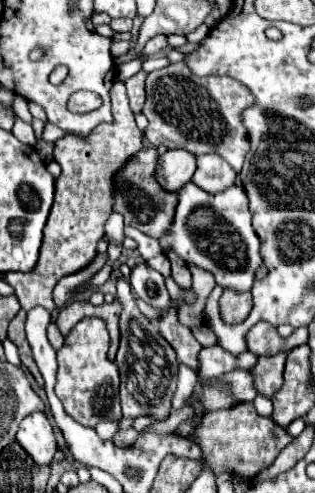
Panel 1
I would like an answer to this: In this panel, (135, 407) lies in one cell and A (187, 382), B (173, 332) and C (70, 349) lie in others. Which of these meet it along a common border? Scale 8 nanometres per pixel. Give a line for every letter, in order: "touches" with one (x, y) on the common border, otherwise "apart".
A: touches (176, 384)
B: touches (167, 341)
C: touches (118, 388)

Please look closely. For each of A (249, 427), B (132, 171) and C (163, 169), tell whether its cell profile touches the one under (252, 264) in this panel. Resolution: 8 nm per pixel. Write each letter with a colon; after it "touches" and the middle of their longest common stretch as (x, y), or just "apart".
A: apart
B: touches (173, 217)
C: touches (183, 185)

